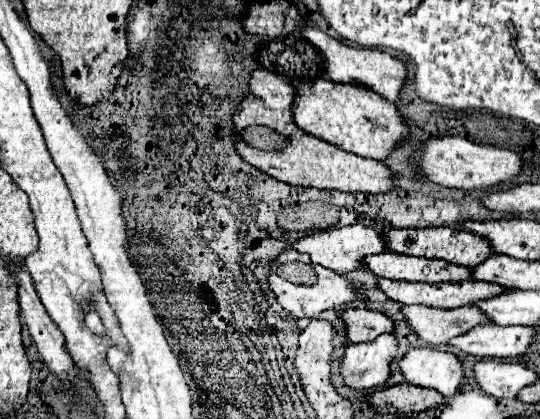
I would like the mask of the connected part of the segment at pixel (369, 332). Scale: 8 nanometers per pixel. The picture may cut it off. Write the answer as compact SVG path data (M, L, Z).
M348 308L342 312L348 328L350 342L372 342L384 332L394 332L394 320L382 312L372 312L366 308Z

